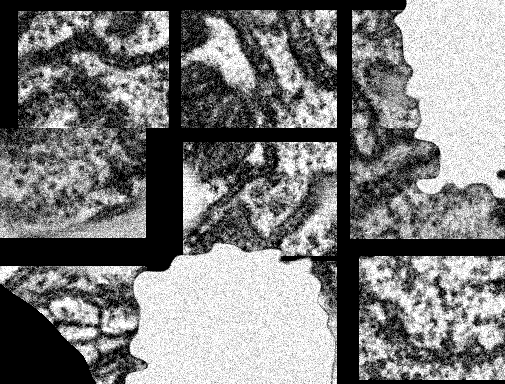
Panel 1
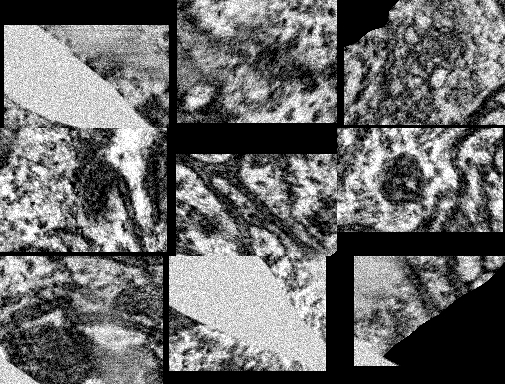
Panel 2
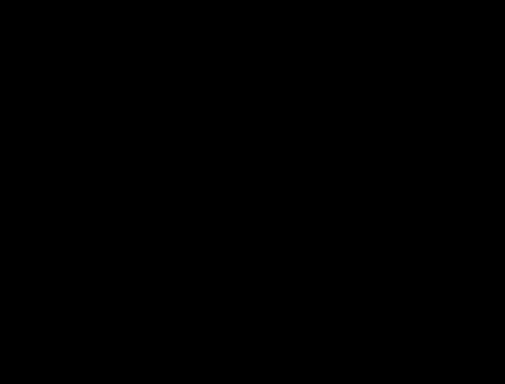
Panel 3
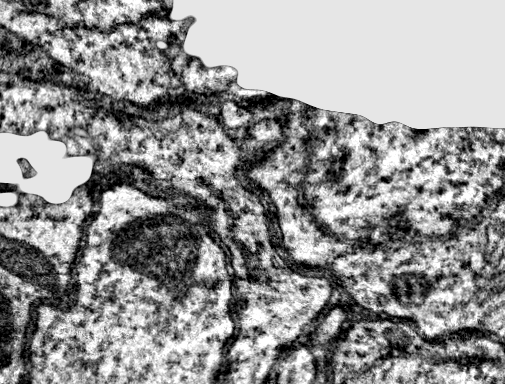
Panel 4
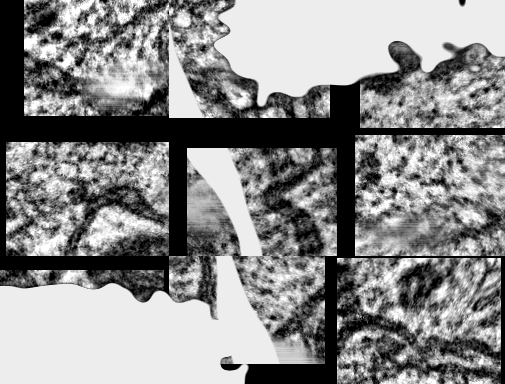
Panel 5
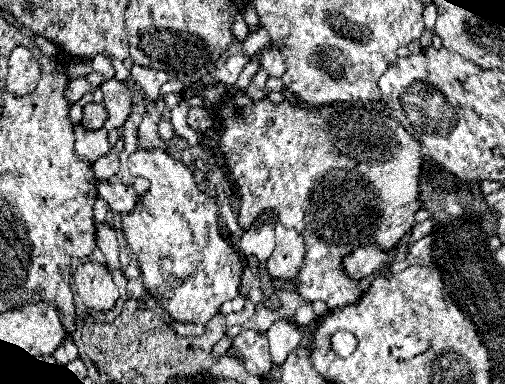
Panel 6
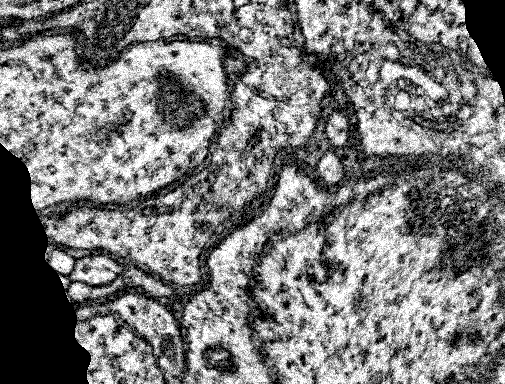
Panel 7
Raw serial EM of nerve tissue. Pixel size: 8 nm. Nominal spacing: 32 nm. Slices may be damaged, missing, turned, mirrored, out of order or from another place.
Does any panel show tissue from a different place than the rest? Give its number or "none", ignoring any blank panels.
6

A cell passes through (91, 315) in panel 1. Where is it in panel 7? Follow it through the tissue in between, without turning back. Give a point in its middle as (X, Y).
(61, 263)

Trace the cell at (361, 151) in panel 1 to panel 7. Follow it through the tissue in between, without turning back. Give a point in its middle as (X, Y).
(331, 171)

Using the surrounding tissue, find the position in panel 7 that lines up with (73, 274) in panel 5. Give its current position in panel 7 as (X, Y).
(151, 57)

